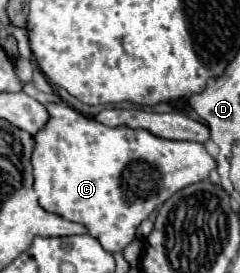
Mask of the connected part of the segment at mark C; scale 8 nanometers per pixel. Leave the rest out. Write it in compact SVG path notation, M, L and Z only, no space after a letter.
M67 103L47 105L49 123L35 135L33 151L33 177L35 193L43 209L59 213L69 221L81 223L93 237L99 239L105 251L119 253L133 239L139 223L151 215L161 203L165 203L179 189L199 183L215 169L215 159L205 151L201 143L193 141L169 141L161 139L145 129L107 127L95 119L89 119L69 107Z

